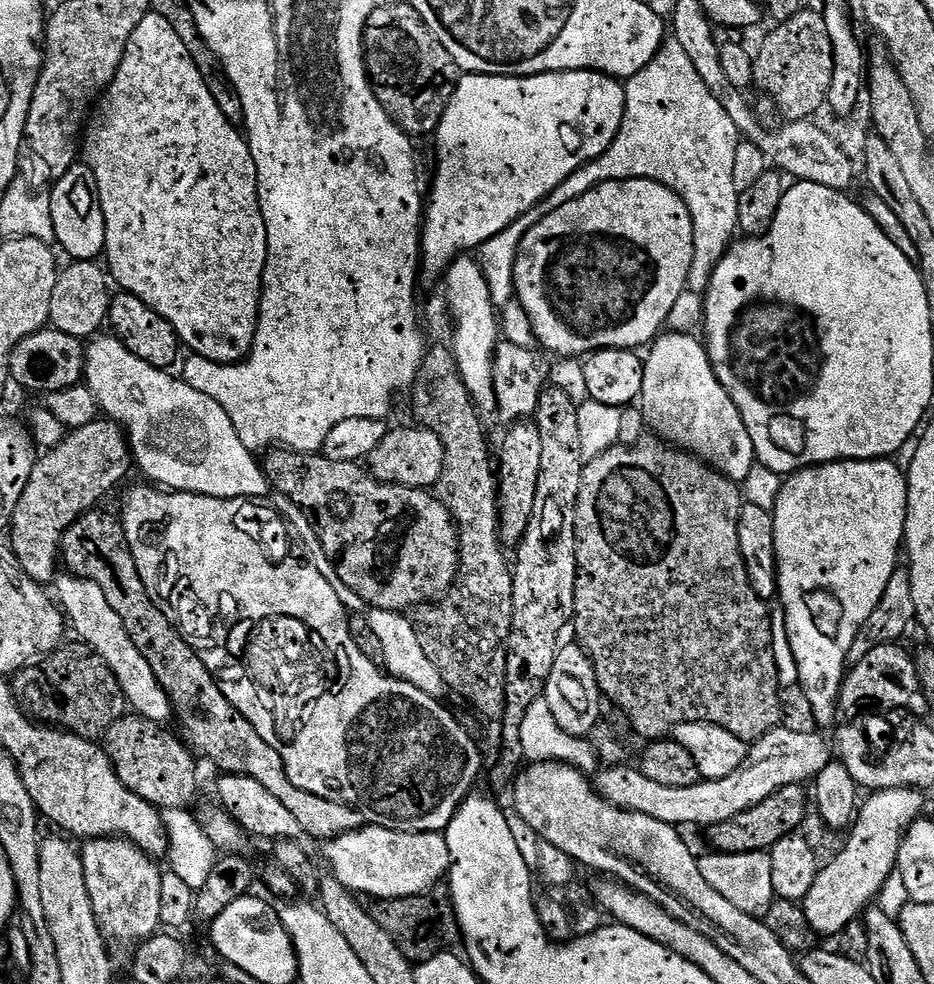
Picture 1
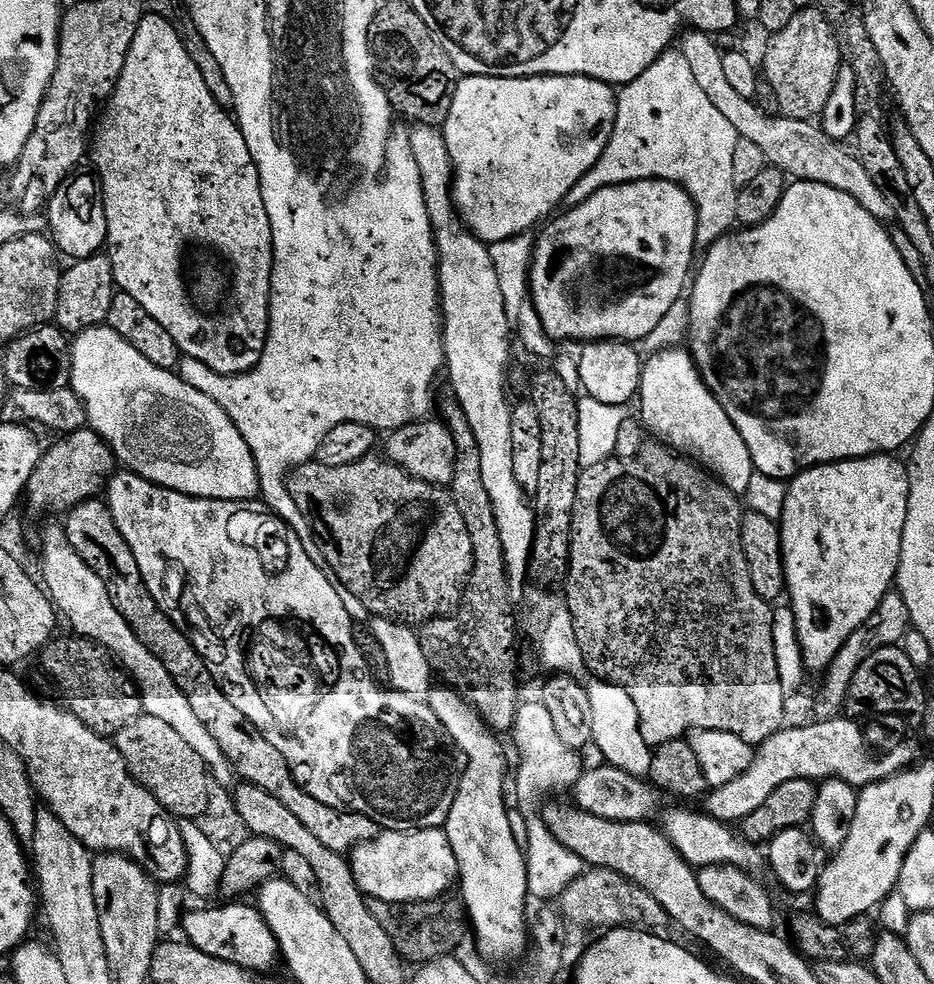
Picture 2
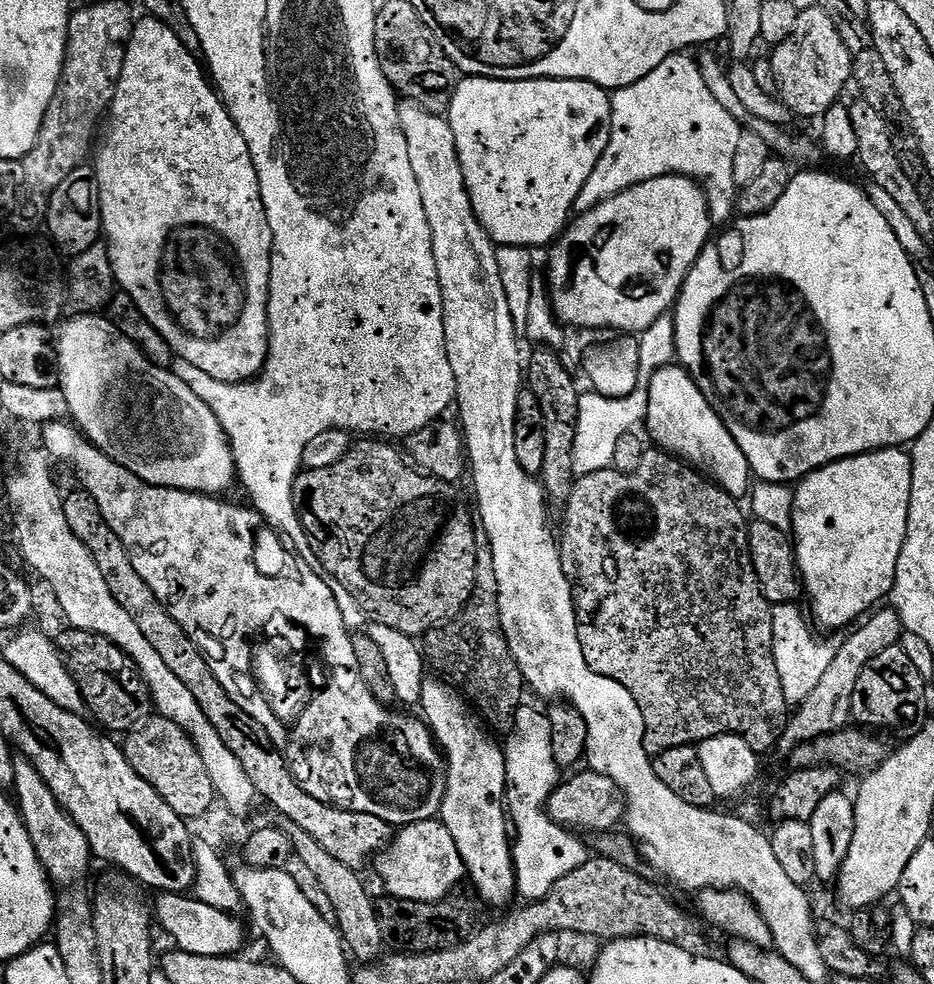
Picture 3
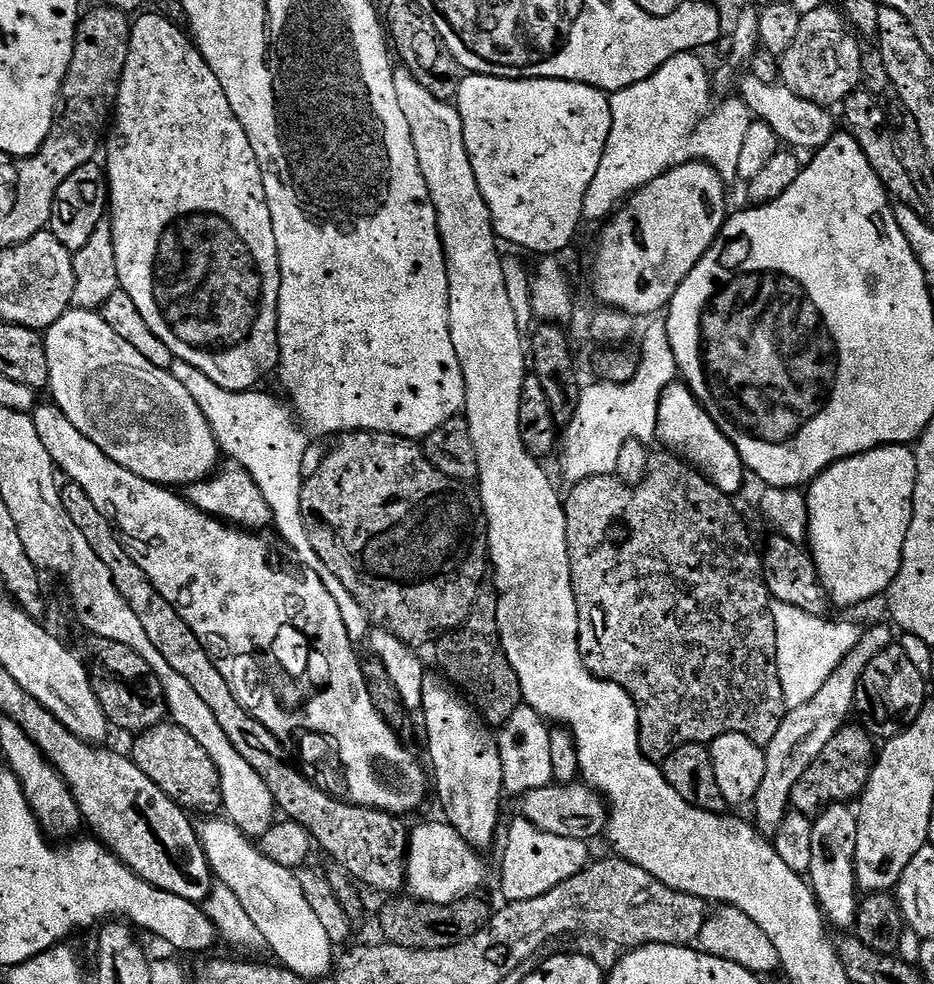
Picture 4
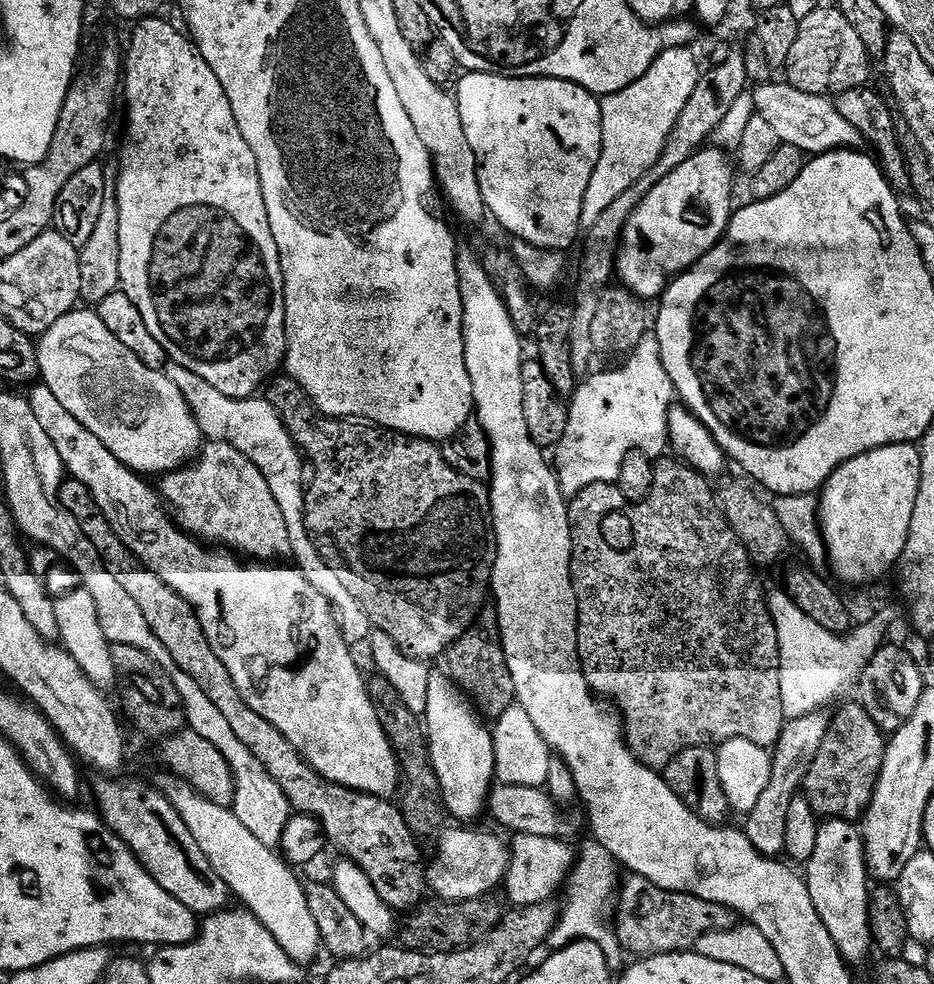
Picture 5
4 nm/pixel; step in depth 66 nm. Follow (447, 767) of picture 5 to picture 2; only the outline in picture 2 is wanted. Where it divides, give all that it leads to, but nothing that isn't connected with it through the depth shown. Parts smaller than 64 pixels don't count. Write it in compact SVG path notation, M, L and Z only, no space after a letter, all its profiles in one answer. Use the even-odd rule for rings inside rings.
M436 686L429 691L427 697L430 710L434 710L434 714L438 718L438 722L442 722L442 726L448 732L448 739L452 741L453 745L462 753L468 761L463 761L460 780L456 783L456 797L454 798L454 806L448 815L448 823L446 831L448 834L448 841L454 850L454 858L458 862L458 889L460 888L459 895L462 897L462 903L466 909L466 915L470 921L471 931L476 932L476 948L480 951L480 956L484 960L493 960L496 964L504 964L507 960L519 961L521 957L529 951L529 931L530 931L530 912L528 916L528 904L530 905L530 897L528 894L528 861L526 859L525 849L516 841L516 832L512 829L512 820L508 817L510 812L509 805L504 803L504 785L506 777L504 777L504 748L500 745L501 737L489 728L488 723L477 714L472 705L467 704L461 696L456 693L456 689L447 686Z

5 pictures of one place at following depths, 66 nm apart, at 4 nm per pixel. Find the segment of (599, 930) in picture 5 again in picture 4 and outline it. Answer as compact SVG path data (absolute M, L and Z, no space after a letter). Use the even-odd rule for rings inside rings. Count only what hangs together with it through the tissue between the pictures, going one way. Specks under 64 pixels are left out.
M516 818L508 832L508 849L504 852L504 861L500 864L500 888L504 891L504 900L525 900L538 898L546 890L554 890L566 878L574 878L590 863L589 845L574 838L558 838L558 834L546 834L538 830L529 820Z

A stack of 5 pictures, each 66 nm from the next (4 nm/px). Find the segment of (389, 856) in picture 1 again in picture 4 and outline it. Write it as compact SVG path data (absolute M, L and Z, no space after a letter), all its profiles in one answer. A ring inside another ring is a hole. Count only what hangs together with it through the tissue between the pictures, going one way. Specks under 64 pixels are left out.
M447 822L420 824L411 829L408 837L406 888L417 900L431 904L453 904L456 900L479 893L484 880L484 860L479 851L471 848Z

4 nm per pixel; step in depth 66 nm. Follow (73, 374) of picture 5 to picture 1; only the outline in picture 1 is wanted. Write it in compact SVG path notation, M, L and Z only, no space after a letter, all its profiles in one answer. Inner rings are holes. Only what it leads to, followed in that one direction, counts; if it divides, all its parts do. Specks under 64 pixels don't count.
M104 335L87 345L84 354L84 380L94 394L99 411L123 428L128 437L128 447L132 449L135 467L141 468L152 479L149 481L174 492L193 492L199 496L223 500L264 498L260 496L270 492L261 461L250 449L242 446L242 438L238 438L238 430L234 430L230 414L226 414L226 410L222 410L222 406L218 406L214 398L206 398L206 394L194 390L187 379L180 377L179 380L178 377L171 376L171 371L150 366L150 362L142 362L142 358L130 354L130 350L126 350L123 342L115 336Z

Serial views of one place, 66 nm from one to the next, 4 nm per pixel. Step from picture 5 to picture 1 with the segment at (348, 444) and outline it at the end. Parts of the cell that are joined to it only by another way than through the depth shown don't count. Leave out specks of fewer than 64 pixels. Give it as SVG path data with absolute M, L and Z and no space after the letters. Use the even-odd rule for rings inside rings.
M276 446L267 453L268 457L263 457L262 467L264 475L267 476L269 485L276 488L281 493L283 499L294 502L310 518L312 530L315 532L318 542L320 543L320 552L330 563L336 564L336 576L361 600L362 603L368 604L369 609L377 608L378 610L390 610L391 612L407 613L409 610L415 610L422 604L430 604L444 599L444 596L451 590L456 582L456 577L460 571L460 531L456 528L456 523L452 520L450 510L436 497L429 489L426 488L407 488L401 484L387 484L381 480L375 480L372 473L367 467L359 463L350 461L333 462L328 461L321 454L310 452L293 452L283 446Z

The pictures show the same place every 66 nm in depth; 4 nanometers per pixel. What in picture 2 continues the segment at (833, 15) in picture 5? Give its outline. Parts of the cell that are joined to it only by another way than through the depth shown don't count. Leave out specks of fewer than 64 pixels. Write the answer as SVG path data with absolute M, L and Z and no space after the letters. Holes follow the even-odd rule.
M801 7L786 30L771 37L764 52L762 72L778 94L783 115L795 120L815 121L830 102L834 82L842 63L842 49L836 31L819 7Z

